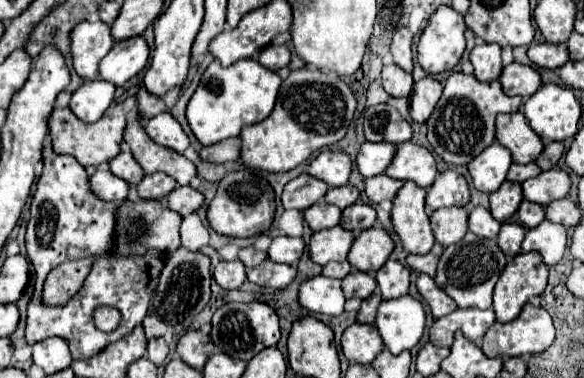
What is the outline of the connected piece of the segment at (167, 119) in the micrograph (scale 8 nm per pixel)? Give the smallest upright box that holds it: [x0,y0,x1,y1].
[145,111,189,153]

